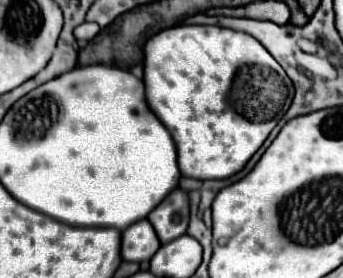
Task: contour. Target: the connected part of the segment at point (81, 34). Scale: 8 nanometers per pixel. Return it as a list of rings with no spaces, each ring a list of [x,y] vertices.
[[[83,22],[81,26],[75,28],[75,38],[77,40],[93,40],[99,32],[99,26],[93,22]]]

